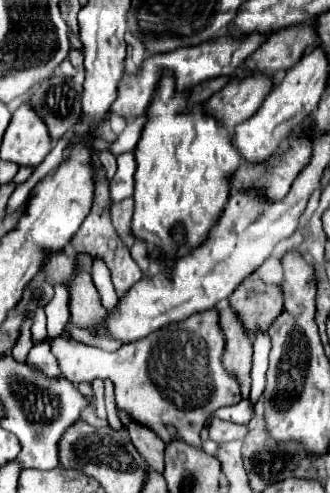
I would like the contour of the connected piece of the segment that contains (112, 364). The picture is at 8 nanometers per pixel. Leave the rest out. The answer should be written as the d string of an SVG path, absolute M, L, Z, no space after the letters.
M205 310L205 314L195 314L185 322L169 324L117 352L105 352L77 340L69 342L67 338L55 338L51 342L51 350L69 382L79 384L93 378L111 378L119 410L125 410L141 426L151 428L165 444L181 440L189 446L201 446L199 432L207 416L221 406L241 400L237 380L229 378L221 364L223 348L225 340L215 310Z

